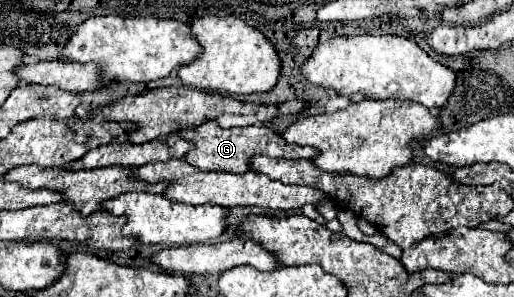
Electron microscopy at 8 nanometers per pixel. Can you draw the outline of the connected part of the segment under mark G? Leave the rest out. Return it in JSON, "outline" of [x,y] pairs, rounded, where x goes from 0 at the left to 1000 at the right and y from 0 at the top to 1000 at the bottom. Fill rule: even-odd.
{"outline":[[[403,407],[387,434],[364,448],[364,468],[379,481],[379,502],[364,515],[364,542],[391,576],[481,582],[484,576],[484,535],[492,522],[519,522],[519,529],[543,529],[543,535],[613,535],[621,522],[621,508],[609,495],[562,488],[547,448],[539,448],[516,421],[434,434],[422,421],[422,407]]]}

